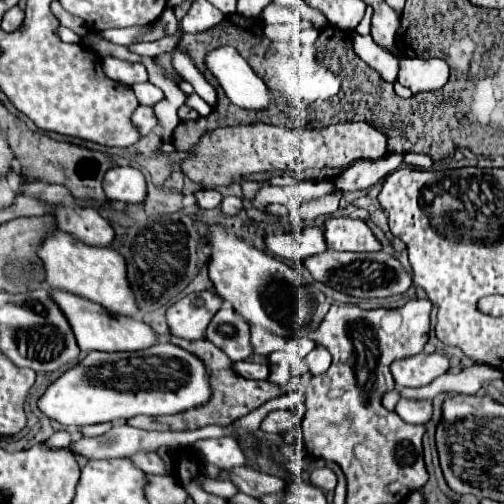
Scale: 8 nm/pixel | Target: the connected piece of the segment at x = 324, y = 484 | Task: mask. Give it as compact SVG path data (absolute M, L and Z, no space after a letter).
M323 466L323 468L315 468L315 470L309 472L309 482L311 482L313 486L329 492L329 490L335 490L337 476L333 474L333 470L329 470L329 468Z

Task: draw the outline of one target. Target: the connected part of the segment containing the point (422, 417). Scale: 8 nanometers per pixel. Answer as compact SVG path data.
M401 398L399 404L395 406L395 412L409 424L427 424L433 416L433 402Z

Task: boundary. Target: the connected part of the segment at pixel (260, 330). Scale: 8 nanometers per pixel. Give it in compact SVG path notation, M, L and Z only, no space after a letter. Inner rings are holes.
M251 324L251 344L255 346L255 354L261 354L261 356L267 356L275 350L283 350L285 348L285 340L283 336L277 336L273 332L269 332L267 328L263 326L257 326L257 324Z

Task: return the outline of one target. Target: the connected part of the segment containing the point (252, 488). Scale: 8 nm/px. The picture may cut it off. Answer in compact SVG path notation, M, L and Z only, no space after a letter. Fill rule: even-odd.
M247 466L233 468L231 482L235 482L243 494L253 498L263 498L265 494L279 494L279 490L285 490L285 482L281 478L257 472Z

